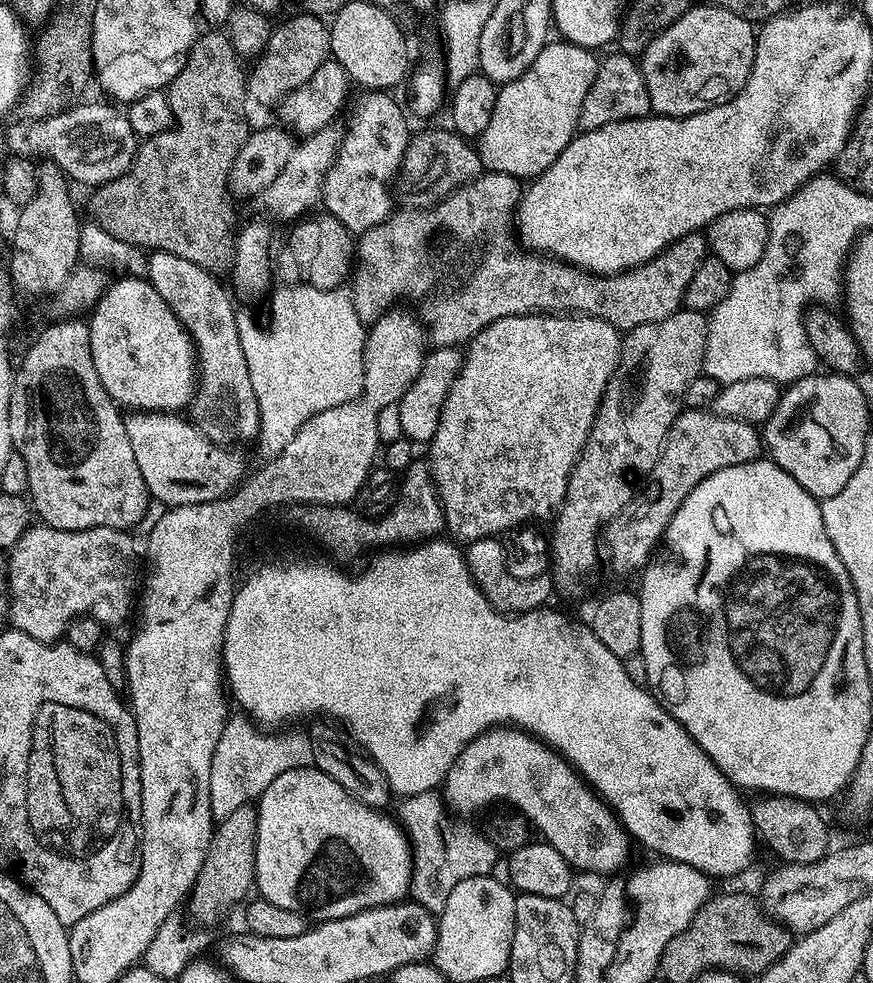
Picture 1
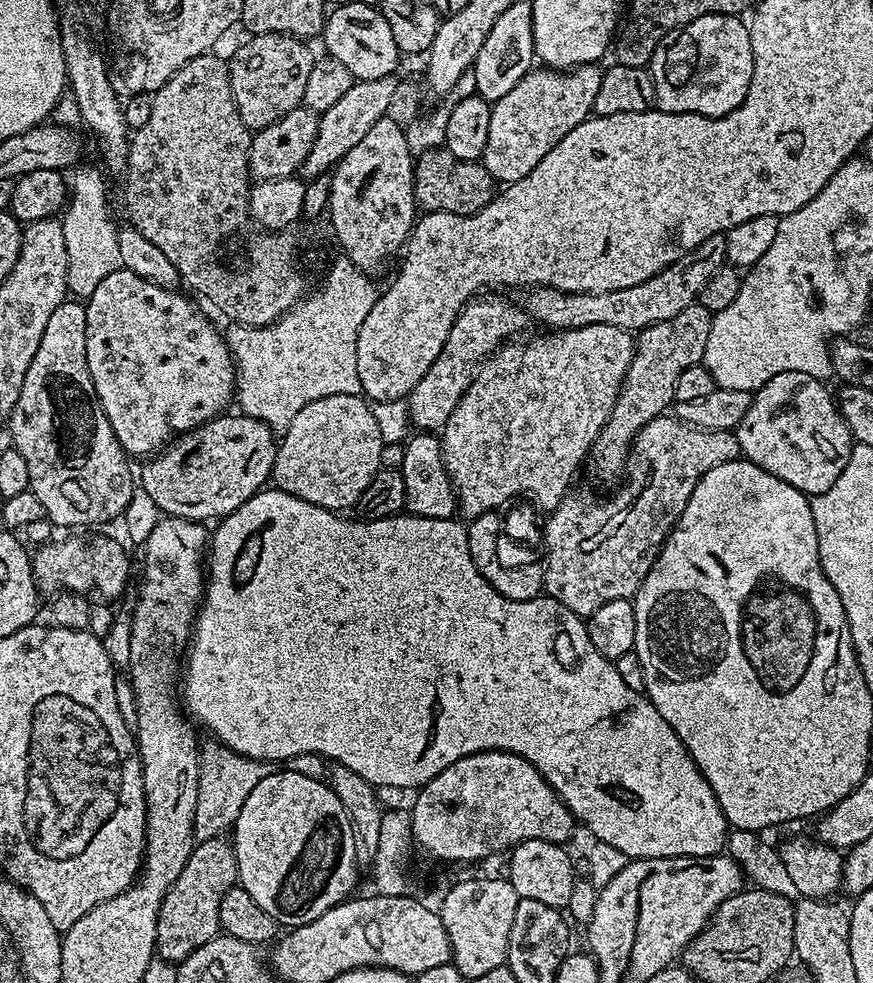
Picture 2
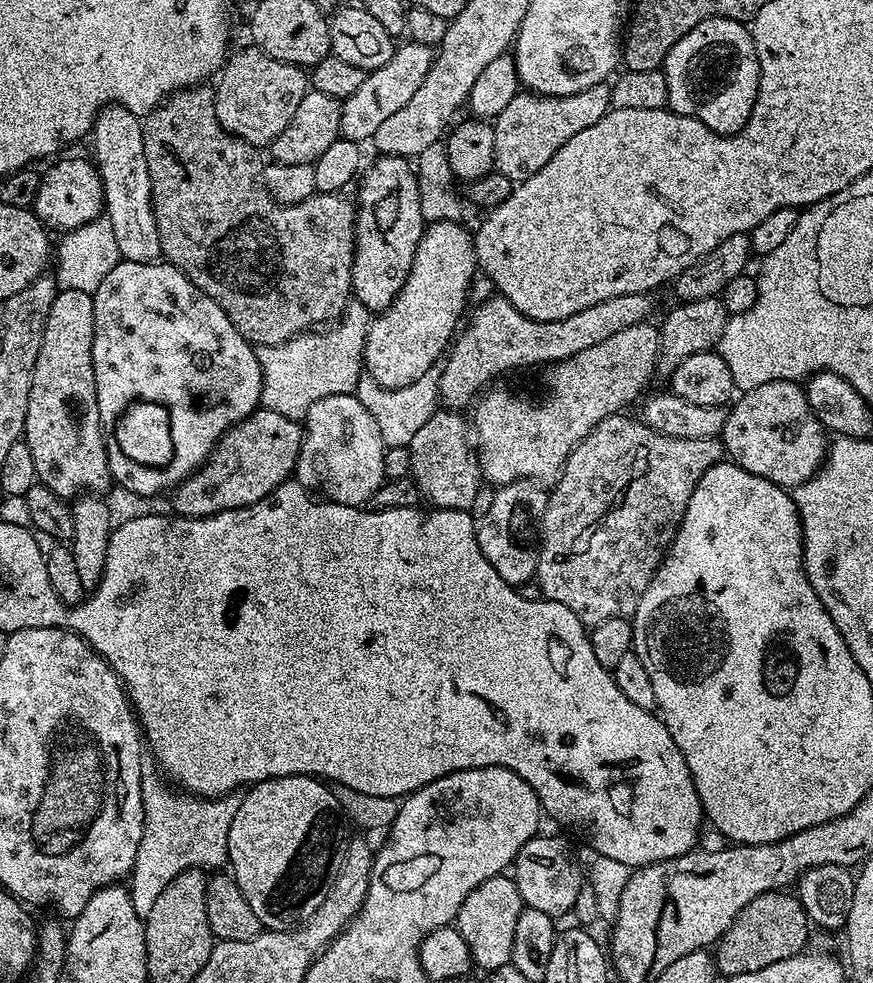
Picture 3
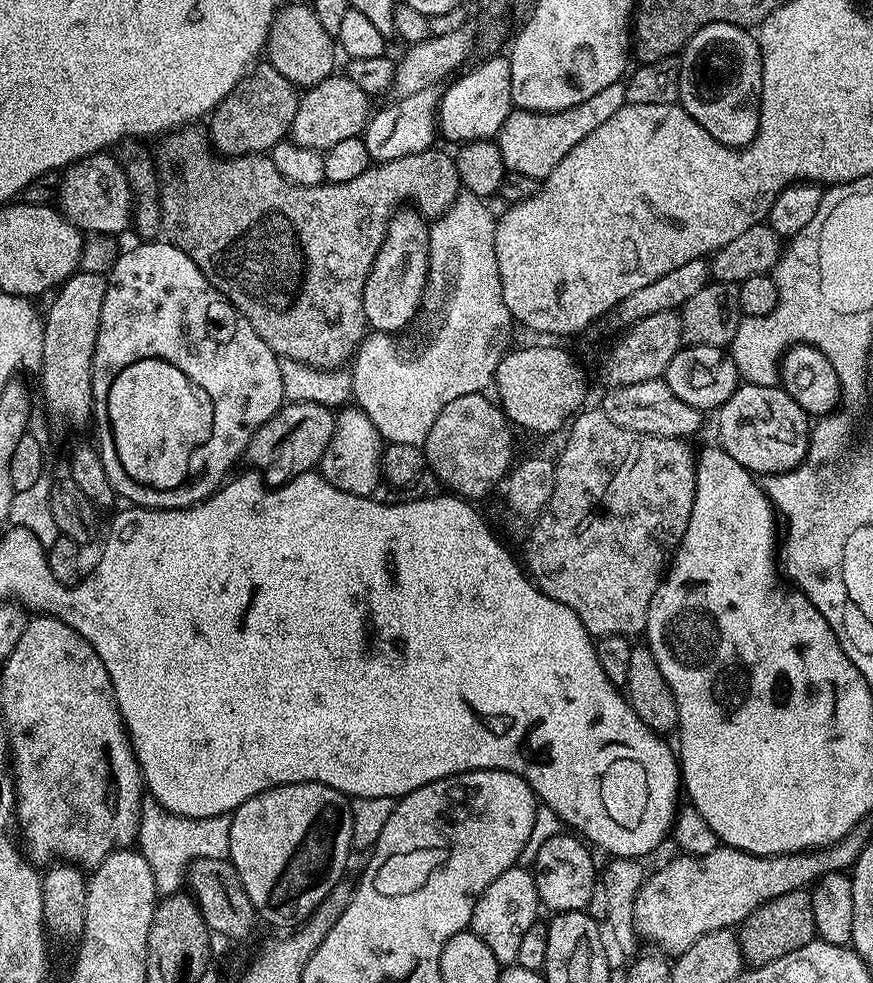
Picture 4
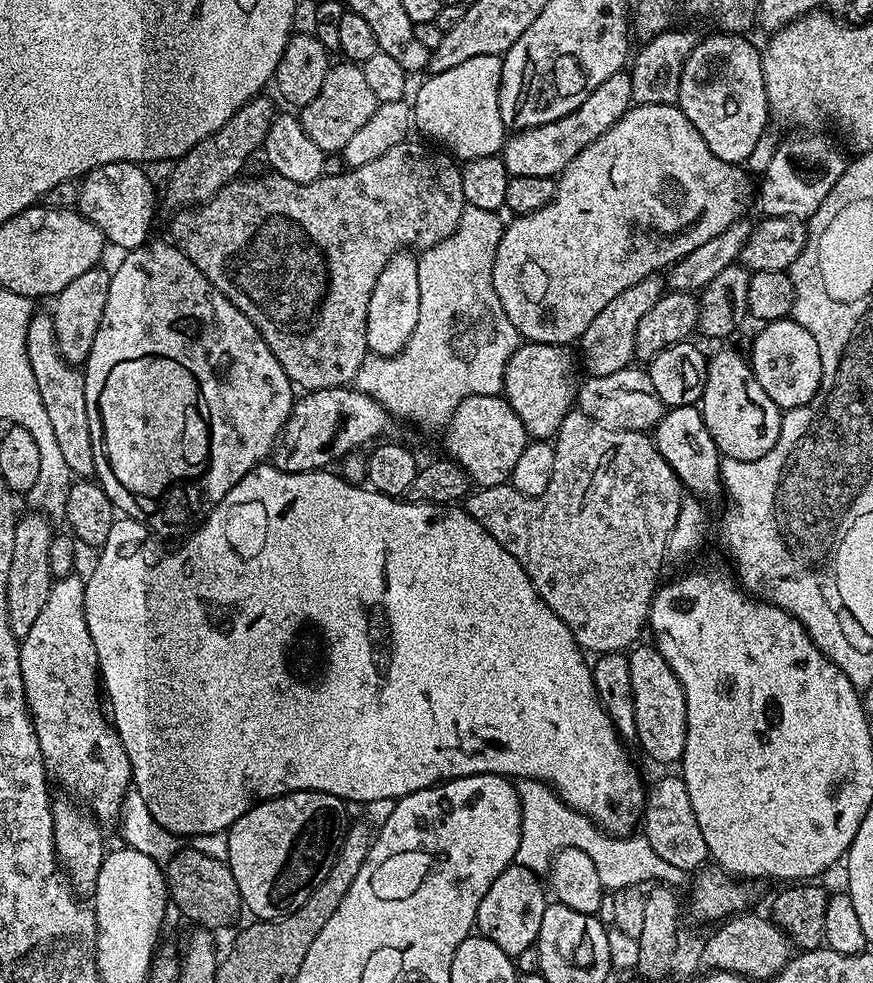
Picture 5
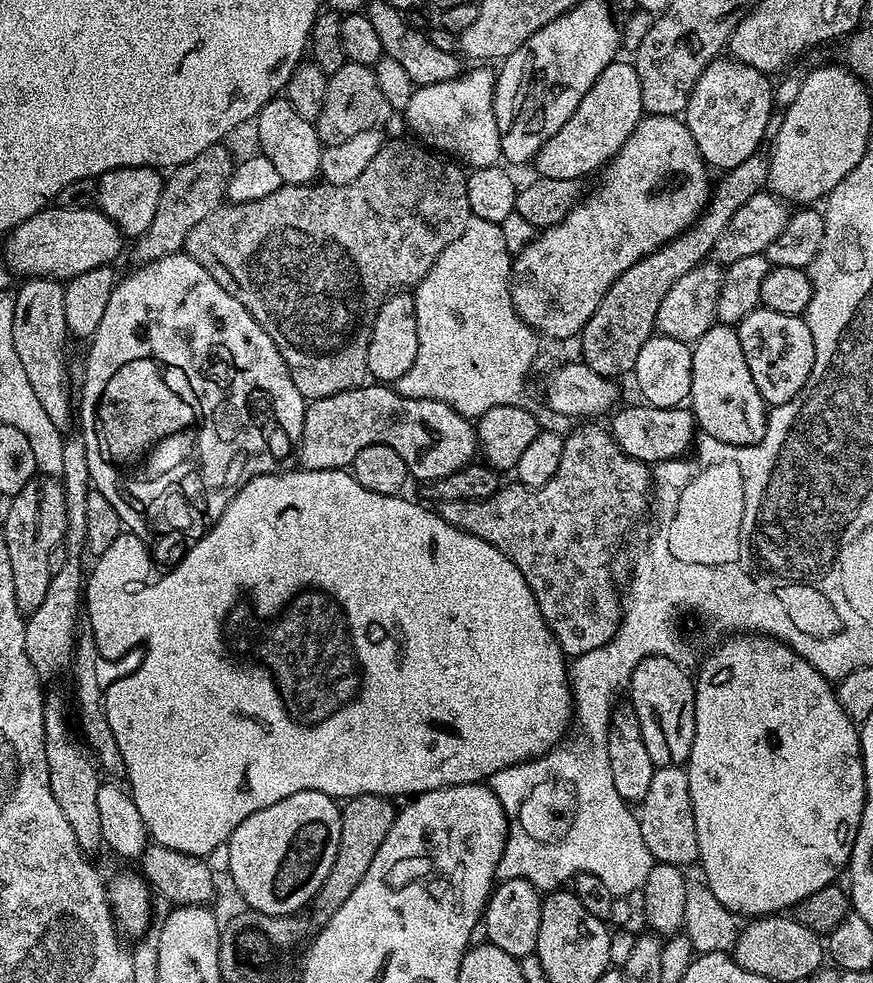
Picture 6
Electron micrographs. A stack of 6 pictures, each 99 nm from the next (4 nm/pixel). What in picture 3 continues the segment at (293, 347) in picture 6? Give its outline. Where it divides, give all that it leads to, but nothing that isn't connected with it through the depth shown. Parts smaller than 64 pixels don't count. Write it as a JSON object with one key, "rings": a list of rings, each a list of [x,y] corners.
{"rings":[[[193,86],[181,88],[158,105],[153,112],[147,113],[143,121],[144,149],[146,150],[146,162],[152,179],[152,209],[160,235],[160,251],[163,259],[176,268],[180,268],[234,322],[234,326],[253,345],[281,344],[291,338],[299,336],[301,332],[315,329],[317,326],[335,322],[344,315],[345,308],[350,303],[352,291],[352,255],[356,249],[356,205],[351,199],[340,192],[317,192],[298,204],[281,204],[270,194],[270,190],[264,181],[265,161],[260,160],[261,149],[254,144],[247,144],[242,138],[230,134],[218,122],[216,117],[216,98],[211,87]]]}

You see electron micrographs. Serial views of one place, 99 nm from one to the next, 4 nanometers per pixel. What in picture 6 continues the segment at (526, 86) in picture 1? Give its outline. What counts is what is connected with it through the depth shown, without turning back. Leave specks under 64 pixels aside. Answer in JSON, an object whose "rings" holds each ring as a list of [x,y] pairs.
{"rings":[[[617,58],[602,70],[594,86],[586,90],[582,102],[578,102],[578,110],[570,114],[566,126],[540,147],[534,161],[535,175],[580,180],[592,171],[603,169],[616,157],[618,150],[622,150],[626,138],[630,138],[643,115],[642,85],[638,82],[635,63],[628,61],[627,64],[623,58]]]}

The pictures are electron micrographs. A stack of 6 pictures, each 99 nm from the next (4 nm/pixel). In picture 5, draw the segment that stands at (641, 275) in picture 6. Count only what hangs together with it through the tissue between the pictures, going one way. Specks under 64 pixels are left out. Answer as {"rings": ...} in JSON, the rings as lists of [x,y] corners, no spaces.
{"rings":[[[649,276],[612,298],[598,312],[598,317],[587,326],[578,341],[578,354],[583,371],[588,376],[605,377],[629,367],[636,356],[638,323],[663,296],[666,290],[661,277]]]}

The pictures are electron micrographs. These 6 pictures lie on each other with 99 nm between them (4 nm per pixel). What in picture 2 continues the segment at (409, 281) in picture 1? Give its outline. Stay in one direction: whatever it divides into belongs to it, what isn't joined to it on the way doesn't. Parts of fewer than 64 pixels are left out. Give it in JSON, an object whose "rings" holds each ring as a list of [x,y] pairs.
{"rings":[[[724,236],[706,238],[702,246],[690,250],[690,254],[678,258],[678,262],[674,262],[666,270],[654,274],[654,278],[638,282],[638,286],[609,292],[563,292],[557,288],[539,287],[527,293],[526,311],[533,321],[541,320],[542,323],[549,324],[547,327],[552,330],[595,324],[643,330],[652,324],[666,322],[666,318],[674,318],[674,314],[682,314],[686,306],[697,303],[706,282],[714,278],[718,269],[725,267],[727,259]]]}

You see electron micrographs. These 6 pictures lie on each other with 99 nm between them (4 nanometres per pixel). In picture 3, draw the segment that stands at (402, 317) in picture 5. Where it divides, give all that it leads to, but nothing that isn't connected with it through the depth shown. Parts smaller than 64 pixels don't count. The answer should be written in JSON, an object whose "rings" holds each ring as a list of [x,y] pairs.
{"rings":[[[380,154],[359,177],[360,193],[354,196],[356,205],[356,249],[352,255],[352,291],[355,299],[368,307],[369,313],[379,314],[390,307],[402,290],[414,263],[415,250],[422,238],[426,221],[422,218],[422,202],[413,165],[403,156]]]}

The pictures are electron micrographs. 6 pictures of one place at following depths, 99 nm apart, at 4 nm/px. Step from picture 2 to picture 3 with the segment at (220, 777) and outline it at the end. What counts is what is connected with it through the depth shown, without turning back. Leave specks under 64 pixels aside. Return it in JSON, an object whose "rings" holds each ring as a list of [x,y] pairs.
{"rings":[[[142,748],[139,752],[139,789],[142,790],[143,830],[130,873],[132,909],[141,918],[150,914],[154,898],[158,898],[169,882],[178,878],[178,874],[191,868],[224,866],[227,863],[230,827],[242,799],[236,792],[209,798],[186,794],[174,796],[167,783],[160,783],[161,774],[156,755],[151,749]]]}

